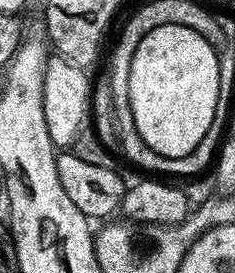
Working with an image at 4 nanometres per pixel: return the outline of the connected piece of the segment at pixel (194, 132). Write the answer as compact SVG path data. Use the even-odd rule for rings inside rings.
M188 25L154 27L154 31L138 43L138 51L134 51L127 81L130 111L143 148L157 157L185 157L204 144L204 136L210 131L210 123L214 123L214 111L218 107L219 82L218 55L214 55L214 47L210 47L198 31Z

